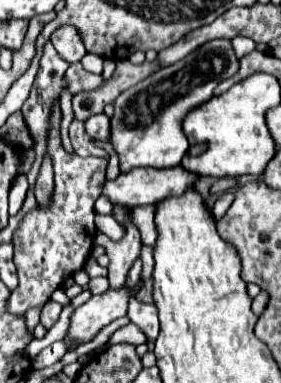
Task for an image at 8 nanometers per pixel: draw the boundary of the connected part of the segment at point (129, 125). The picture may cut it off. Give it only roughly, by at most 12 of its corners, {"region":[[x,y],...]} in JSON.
{"region":[[228,39],[114,101],[120,169],[176,167],[182,119],[232,77]]}

